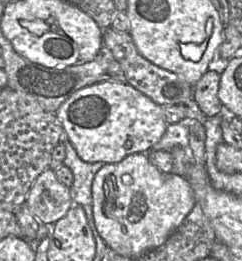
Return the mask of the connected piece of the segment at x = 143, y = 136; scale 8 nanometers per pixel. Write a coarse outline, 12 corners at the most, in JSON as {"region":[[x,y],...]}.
{"region":[[119,81],[76,91],[56,116],[80,159],[147,154],[162,107]]}

